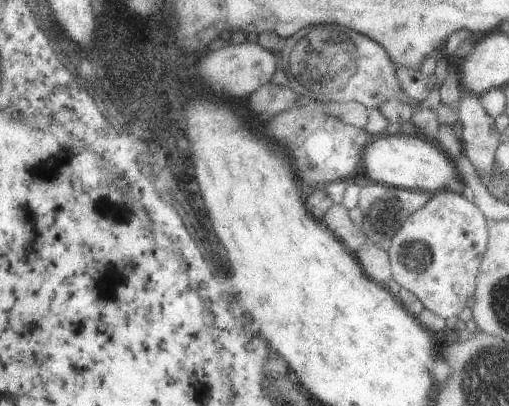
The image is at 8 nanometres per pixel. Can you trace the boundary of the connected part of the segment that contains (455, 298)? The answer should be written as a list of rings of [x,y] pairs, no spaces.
[[[445,189],[432,193],[431,199],[411,213],[389,241],[376,246],[388,252],[392,282],[413,293],[431,313],[452,322],[475,293],[477,273],[487,249],[487,223],[475,203]]]

